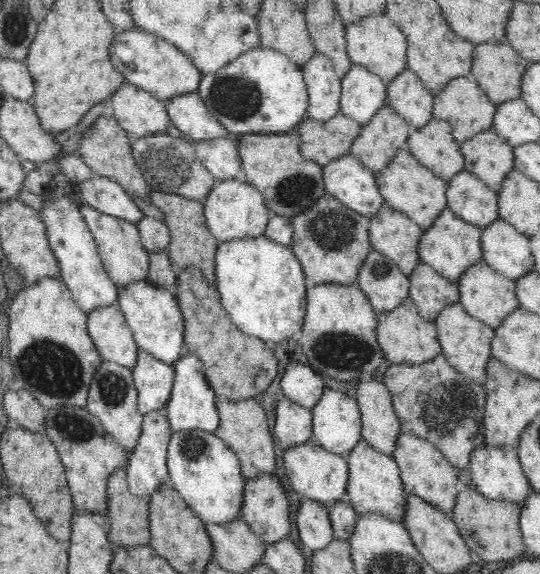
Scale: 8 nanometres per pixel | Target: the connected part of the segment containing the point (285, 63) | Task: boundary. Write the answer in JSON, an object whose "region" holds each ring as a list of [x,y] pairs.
{"region":[[[259,45],[242,52],[217,71],[202,74],[197,89],[209,113],[234,137],[293,134],[295,127],[307,118],[308,93],[302,68],[288,55],[273,48]]]}

